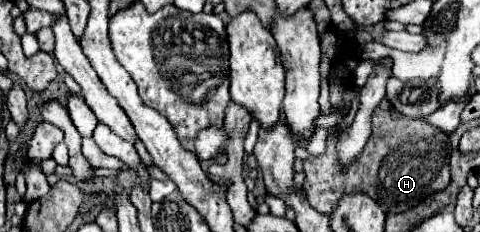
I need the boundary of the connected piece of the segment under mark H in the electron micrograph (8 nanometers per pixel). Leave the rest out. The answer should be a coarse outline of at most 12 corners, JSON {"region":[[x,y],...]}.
{"region":[[385,97],[351,169],[305,159],[311,205],[365,193],[405,213],[451,181],[451,141]]}

